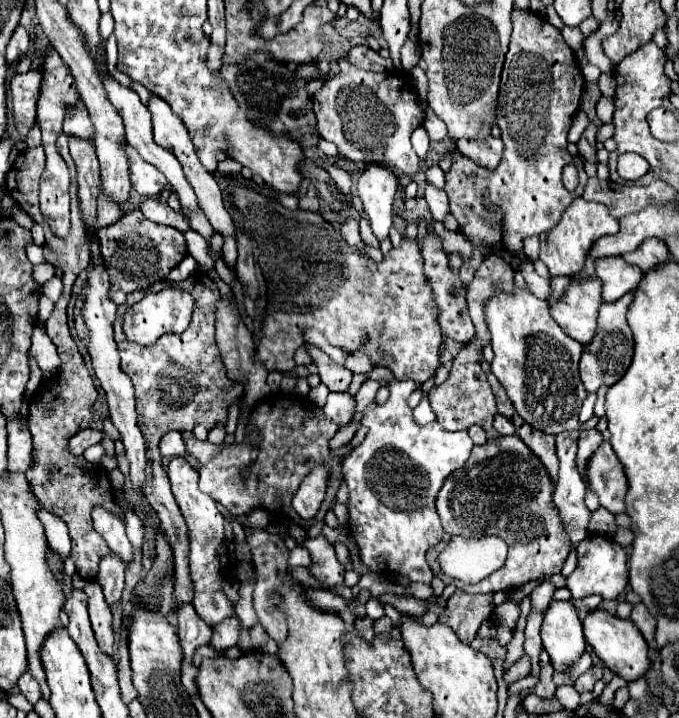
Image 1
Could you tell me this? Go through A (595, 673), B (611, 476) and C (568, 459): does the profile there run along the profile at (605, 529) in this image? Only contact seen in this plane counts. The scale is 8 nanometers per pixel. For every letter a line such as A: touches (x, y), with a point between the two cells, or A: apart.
A: apart
B: touches (608, 510)
C: touches (587, 524)

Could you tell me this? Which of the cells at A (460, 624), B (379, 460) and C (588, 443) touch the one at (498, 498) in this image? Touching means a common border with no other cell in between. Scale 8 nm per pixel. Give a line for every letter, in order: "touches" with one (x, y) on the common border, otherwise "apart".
A: touches (474, 593)
B: touches (439, 516)
C: apart

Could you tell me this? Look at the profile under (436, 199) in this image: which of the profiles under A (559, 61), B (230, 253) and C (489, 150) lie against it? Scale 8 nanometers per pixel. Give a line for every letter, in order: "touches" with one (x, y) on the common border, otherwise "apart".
A: touches (448, 200)
B: apart
C: apart

